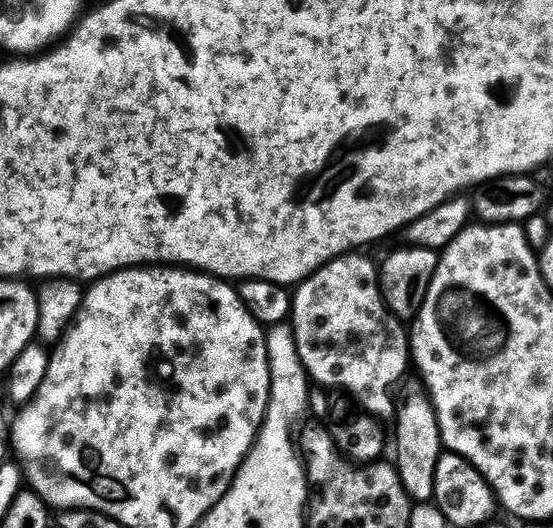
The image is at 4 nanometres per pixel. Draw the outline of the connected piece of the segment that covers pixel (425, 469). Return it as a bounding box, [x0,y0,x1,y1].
[393,377,445,504]

